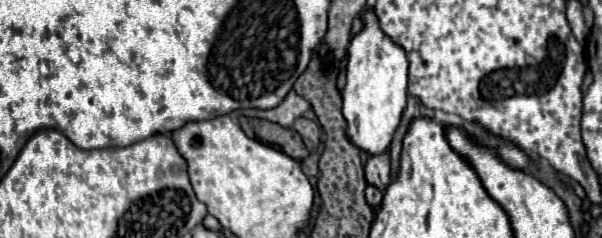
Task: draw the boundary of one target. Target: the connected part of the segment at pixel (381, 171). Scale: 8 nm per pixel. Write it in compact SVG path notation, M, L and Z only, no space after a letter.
M388 152L370 156L366 160L366 182L384 190L390 184L390 156Z

